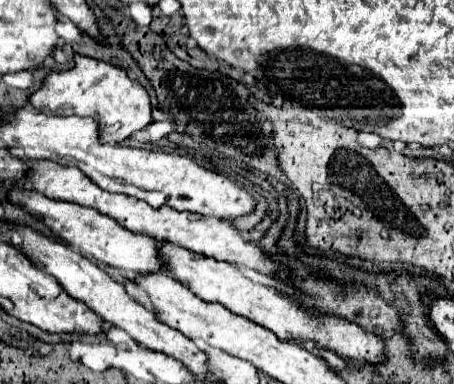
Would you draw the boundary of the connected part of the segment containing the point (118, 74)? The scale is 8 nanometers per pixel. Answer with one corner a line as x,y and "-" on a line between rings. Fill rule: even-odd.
74,55
74,67
68,71
60,71
56,73
52,79
52,83
58,89
48,91
34,91
28,101
30,103
54,103
58,107
64,107
64,111
54,113
44,109
46,113
52,115
88,115
98,123
98,131
100,131
100,139
102,143
120,143
124,139
128,139
134,131
144,129
152,117
150,117
150,99
146,89
140,83
132,83
126,75
124,69
114,67
110,63
104,61
96,61
84,55

